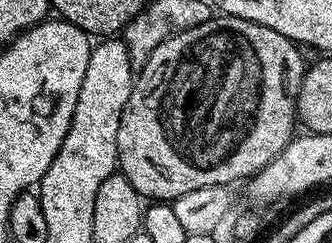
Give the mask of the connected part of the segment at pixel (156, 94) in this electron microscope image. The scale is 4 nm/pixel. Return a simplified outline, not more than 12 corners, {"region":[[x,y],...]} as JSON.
{"region":[[213,16],[148,54],[118,170],[148,200],[251,179],[306,61]]}

